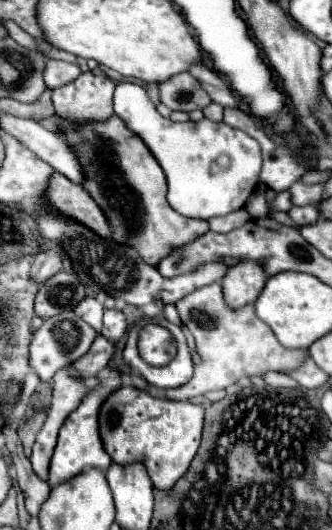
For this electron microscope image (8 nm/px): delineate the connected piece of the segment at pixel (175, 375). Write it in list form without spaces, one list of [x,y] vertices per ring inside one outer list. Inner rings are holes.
[[[153,317],[153,319],[141,319],[139,323],[135,323],[129,331],[129,337],[127,337],[127,343],[125,343],[125,349],[123,349],[123,359],[125,363],[135,371],[139,373],[141,377],[145,377],[151,385],[155,387],[181,387],[185,385],[191,375],[193,375],[193,361],[191,361],[191,355],[189,355],[189,349],[187,349],[187,341],[185,341],[185,335],[181,331],[181,327],[169,323],[167,319],[163,317]],[[147,323],[157,323],[157,325],[165,325],[173,337],[179,341],[179,353],[175,355],[175,359],[163,367],[153,367],[149,363],[145,363],[139,353],[137,353],[137,335],[139,335],[139,329],[145,327]]]

